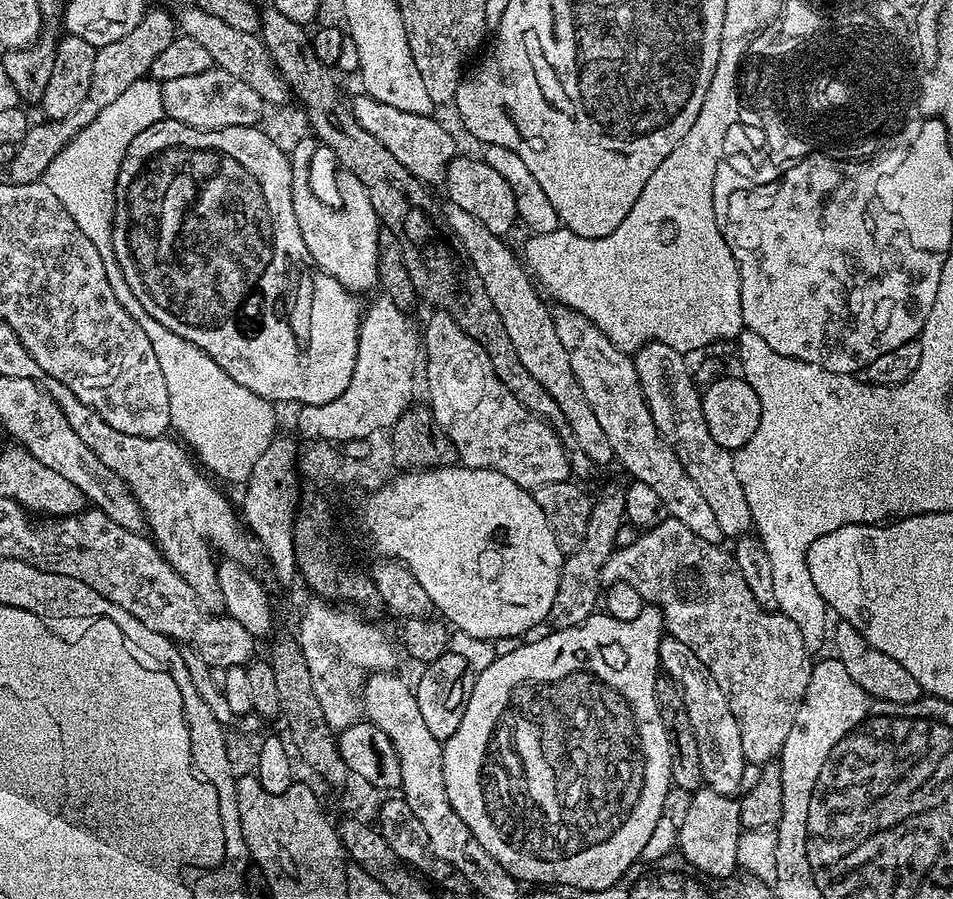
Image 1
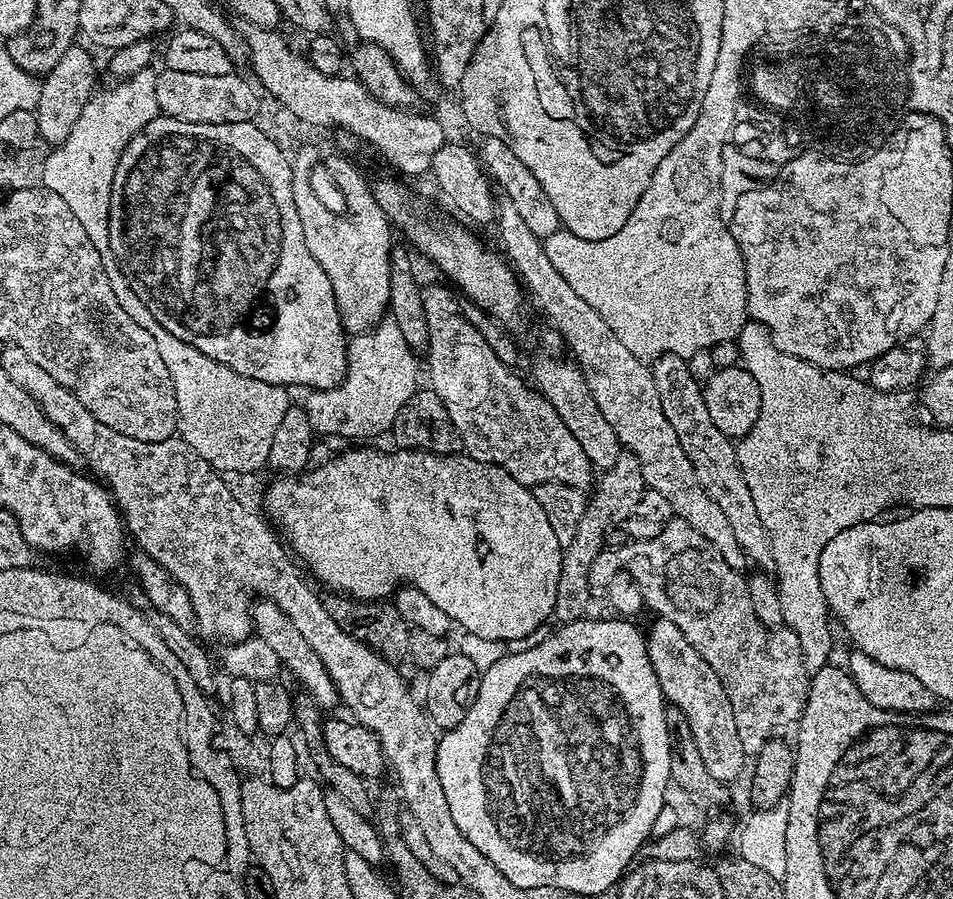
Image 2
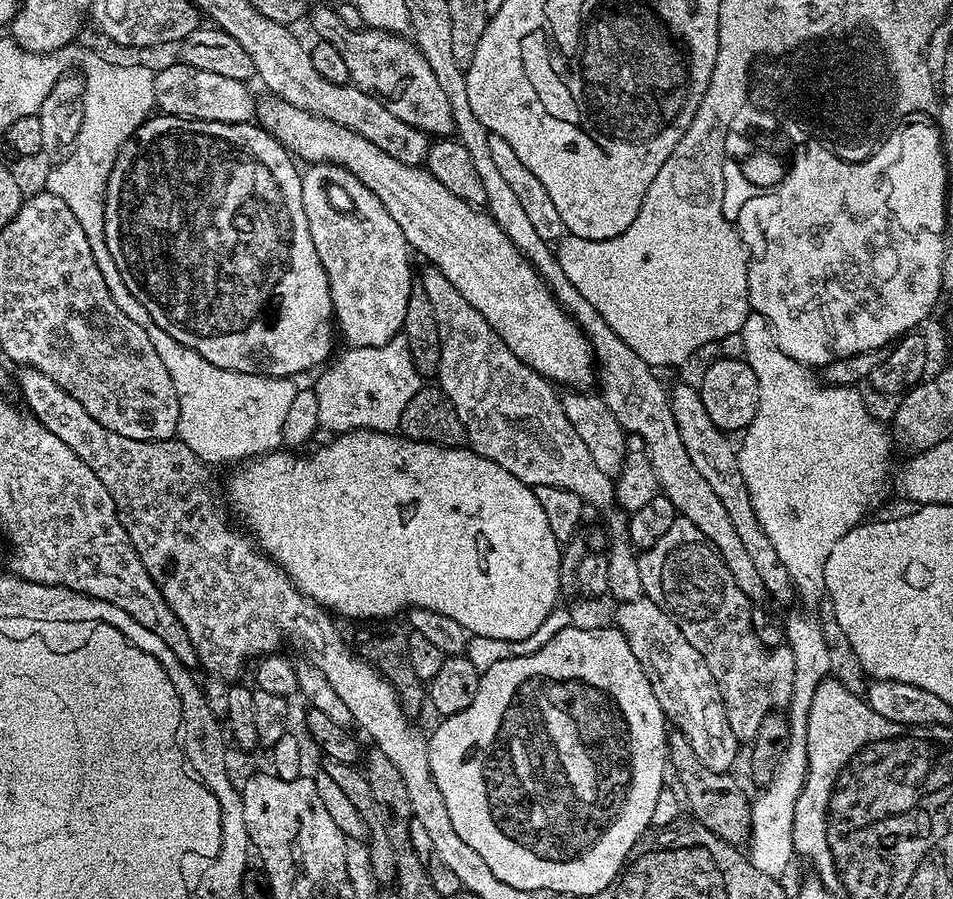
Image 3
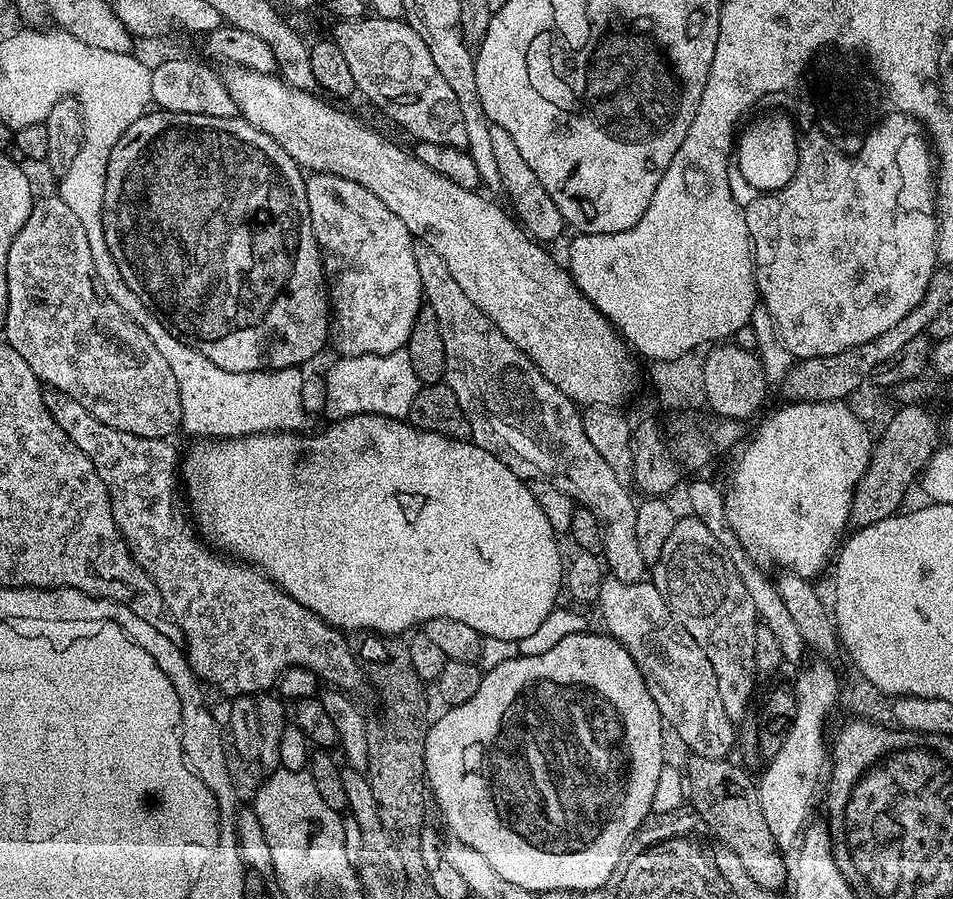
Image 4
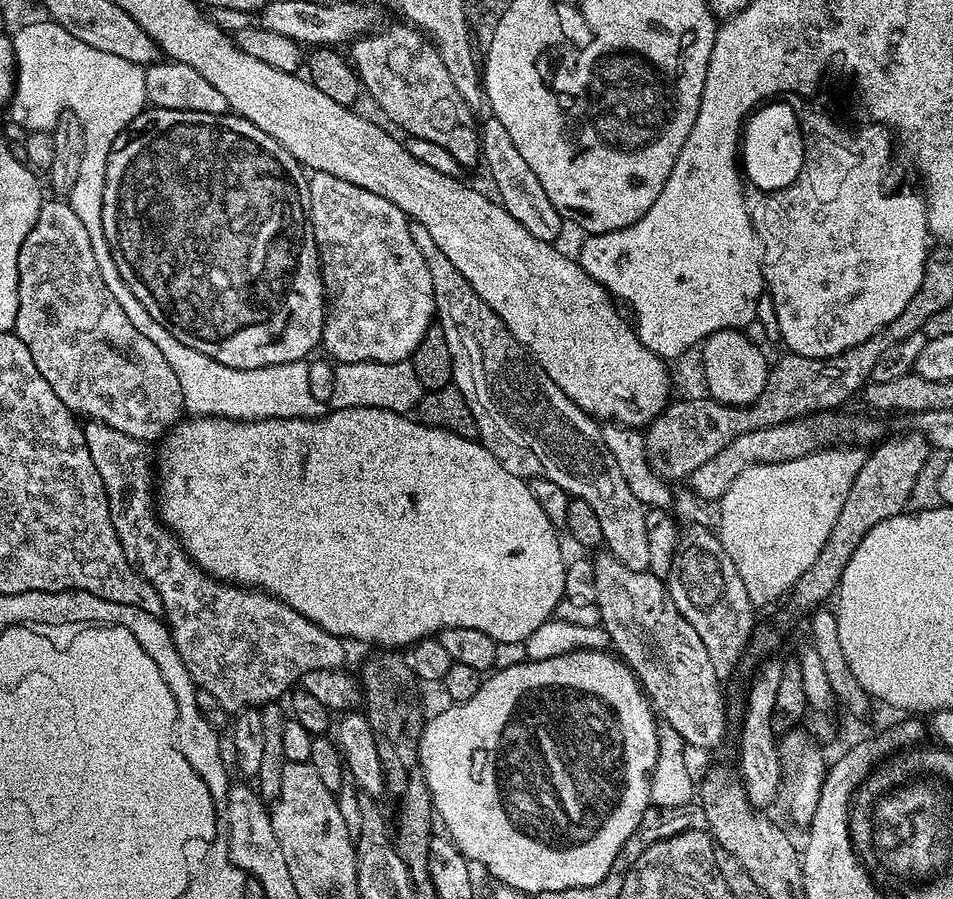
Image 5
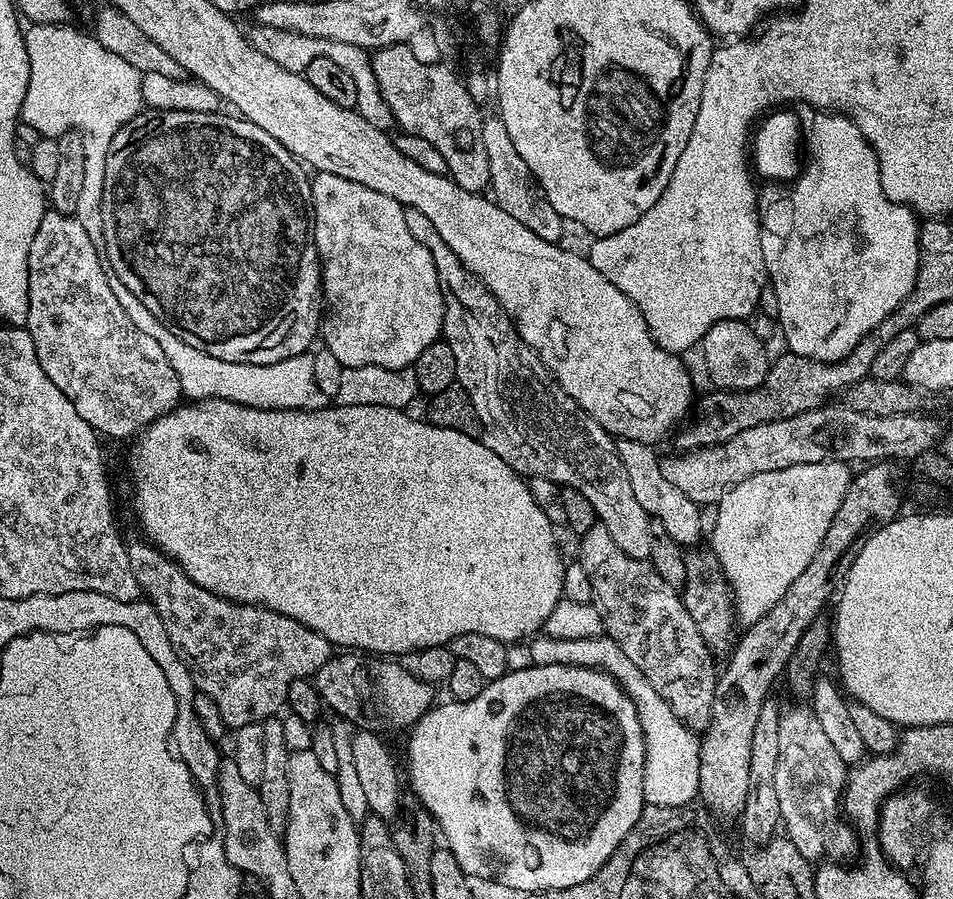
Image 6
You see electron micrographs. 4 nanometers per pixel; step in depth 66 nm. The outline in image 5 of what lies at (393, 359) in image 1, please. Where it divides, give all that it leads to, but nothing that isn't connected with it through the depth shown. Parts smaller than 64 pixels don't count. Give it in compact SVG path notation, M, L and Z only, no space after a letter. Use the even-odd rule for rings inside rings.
M408 360L398 362L350 362L336 364L334 390L330 404L333 409L376 408L409 413L419 404L422 389L414 366Z

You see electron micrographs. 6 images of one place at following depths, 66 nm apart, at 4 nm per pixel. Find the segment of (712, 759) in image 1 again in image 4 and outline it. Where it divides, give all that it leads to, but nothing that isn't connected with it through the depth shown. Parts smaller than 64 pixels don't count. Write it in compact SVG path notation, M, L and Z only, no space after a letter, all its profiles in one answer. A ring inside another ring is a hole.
M606 578L602 582L602 590L598 601L600 616L604 619L607 635L613 636L620 645L634 658L642 678L646 682L646 690L650 690L650 698L654 698L654 706L658 706L660 718L669 729L676 731L676 736L689 748L692 756L723 760L731 757L732 747L738 744L737 725L726 714L726 706L722 706L722 698L718 695L718 678L714 678L714 666L706 659L706 654L686 634L686 630L672 616L668 603L658 594L651 582L627 584L621 580Z

